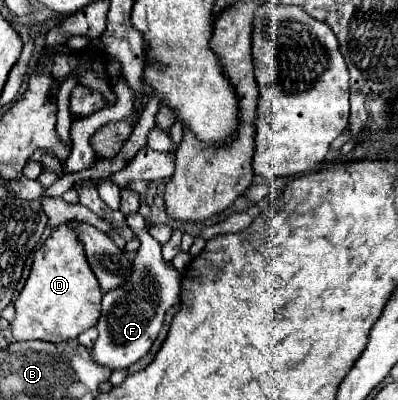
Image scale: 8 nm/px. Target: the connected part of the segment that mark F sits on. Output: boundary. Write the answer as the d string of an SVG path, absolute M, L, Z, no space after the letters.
M136 212L126 218L128 226L132 228L134 236L142 242L136 260L134 260L134 272L128 280L128 284L122 284L120 288L106 292L102 298L102 314L98 320L98 340L90 348L92 358L96 364L108 368L110 372L126 370L134 362L138 362L156 340L162 322L164 312L180 300L180 274L174 268L168 268L160 254L160 244L148 234L146 220Z

